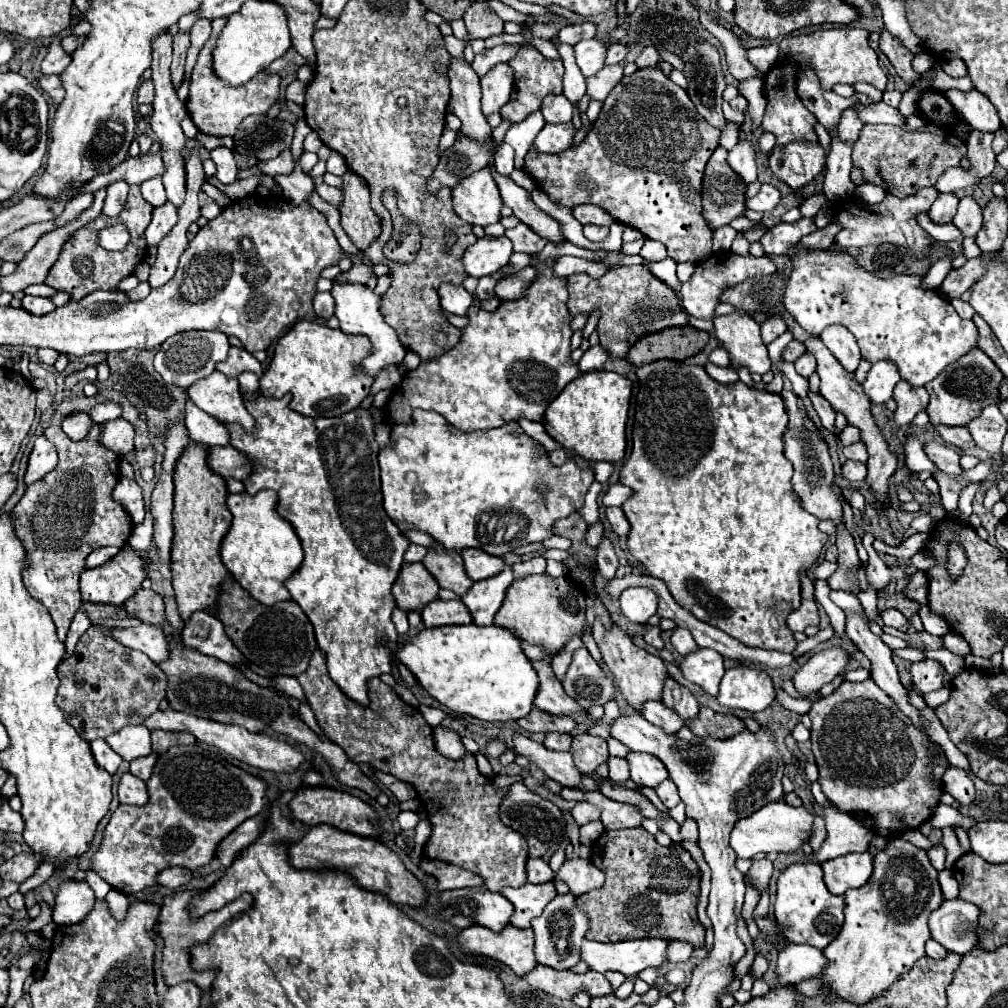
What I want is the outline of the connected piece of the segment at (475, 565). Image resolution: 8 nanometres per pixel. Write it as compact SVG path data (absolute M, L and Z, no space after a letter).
M468 548L462 552L464 558L464 566L466 566L466 574L478 582L478 580L486 580L488 576L496 576L500 570L504 570L504 560L484 554L476 548Z

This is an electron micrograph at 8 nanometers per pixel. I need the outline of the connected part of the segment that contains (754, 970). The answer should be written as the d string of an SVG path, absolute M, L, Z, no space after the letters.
M756 954L754 962L748 972L748 975L755 981L761 978L768 969L768 960L760 954Z

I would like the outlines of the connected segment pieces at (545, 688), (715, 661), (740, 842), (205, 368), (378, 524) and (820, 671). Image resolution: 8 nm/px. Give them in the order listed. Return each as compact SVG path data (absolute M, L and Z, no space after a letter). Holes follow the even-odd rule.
M532 660L532 668L536 668L536 674L538 674L538 692L536 692L536 700L534 700L536 708L558 714L558 716L570 716L576 722L586 722L592 726L598 724L596 720L592 720L584 714L584 708L578 706L576 700L566 696L562 684L556 680L556 676L550 668L550 662Z
M700 648L698 652L684 656L680 668L682 668L686 680L698 684L712 696L718 694L718 686L724 676L724 662L716 650Z
M772 802L764 808L756 810L752 816L740 818L730 834L730 846L738 854L738 858L752 858L754 854L768 854L768 852L792 852L802 848L802 842L810 838L814 814L810 814L804 806L794 808L786 802Z
M190 330L176 334L168 338L160 350L154 356L154 370L164 378L166 384L188 388L188 384L194 384L198 378L210 376L214 372L214 366L228 356L228 336L222 332L206 332L206 330Z
M260 392L256 400L244 398L244 406L254 416L256 428L252 432L244 432L244 428L236 424L226 424L226 430L230 432L230 444L252 464L252 474L244 480L246 492L256 494L264 488L274 490L278 494L278 512L296 528L302 540L302 566L286 584L292 600L300 604L314 626L318 646L326 654L330 678L348 698L366 706L368 678L388 674L392 670L390 656L398 638L390 618L396 608L392 584L402 568L404 552L410 542L388 518L382 506L378 468L380 448L374 440L372 410L356 408L340 418L308 418L288 408L291 400L290 393L281 399L266 398ZM384 634L392 640L388 646L380 642L380 636Z
M838 646L826 648L818 654L814 654L794 676L792 684L800 696L808 696L810 692L820 690L824 684L834 680L834 676L844 672L846 662L850 660L850 654L844 652Z

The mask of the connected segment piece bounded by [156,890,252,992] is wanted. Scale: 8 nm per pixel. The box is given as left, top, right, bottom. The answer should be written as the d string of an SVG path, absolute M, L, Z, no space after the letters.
M186 890L186 892L174 892L172 896L168 894L168 896L164 898L164 904L162 904L162 908L160 908L160 916L158 916L158 922L156 922L156 934L158 934L158 938L162 938L162 942L164 942L164 950L162 950L162 956L164 956L164 960L162 960L162 976L164 976L166 986L176 986L176 984L180 984L180 982L196 982L196 984L200 986L200 990L206 992L206 990L210 990L216 972L212 972L212 970L192 972L188 950L190 950L190 946L194 946L194 944L206 942L208 936L212 936L212 932L214 932L218 926L226 924L232 916L236 916L236 914L248 910L248 908L252 906L252 898L250 898L250 894L242 894L242 896L236 898L234 902L226 904L222 910L218 910L218 912L208 912L206 916L202 916L202 918L198 918L198 920L192 920L190 914L188 914L188 904L190 904L190 900L192 900L194 894L196 894L196 892L188 892L188 890Z

